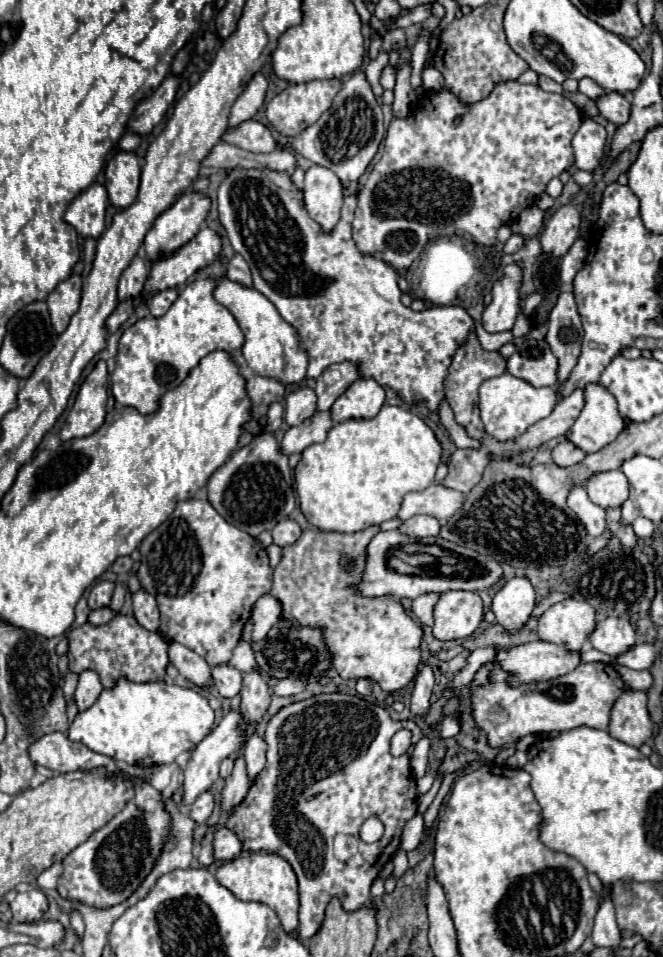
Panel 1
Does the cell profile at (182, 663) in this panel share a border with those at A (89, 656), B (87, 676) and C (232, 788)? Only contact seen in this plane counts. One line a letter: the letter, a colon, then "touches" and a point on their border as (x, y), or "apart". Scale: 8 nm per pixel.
A: touches (167, 652)
B: apart
C: apart

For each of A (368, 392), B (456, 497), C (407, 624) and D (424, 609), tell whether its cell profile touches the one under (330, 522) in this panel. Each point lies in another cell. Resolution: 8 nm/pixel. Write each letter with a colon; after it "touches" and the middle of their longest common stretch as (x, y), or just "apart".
A: touches (360, 417)
B: touches (408, 493)
C: touches (343, 531)
D: apart

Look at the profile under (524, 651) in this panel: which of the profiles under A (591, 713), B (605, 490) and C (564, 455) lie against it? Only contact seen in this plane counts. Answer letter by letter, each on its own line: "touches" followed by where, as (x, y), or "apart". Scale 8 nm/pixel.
A: touches (540, 681)
B: apart
C: apart

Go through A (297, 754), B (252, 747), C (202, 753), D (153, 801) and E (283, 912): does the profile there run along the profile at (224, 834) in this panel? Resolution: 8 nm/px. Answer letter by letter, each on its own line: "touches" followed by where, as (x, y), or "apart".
A: touches (236, 836)
B: apart
C: apart
D: apart
E: touches (233, 859)

